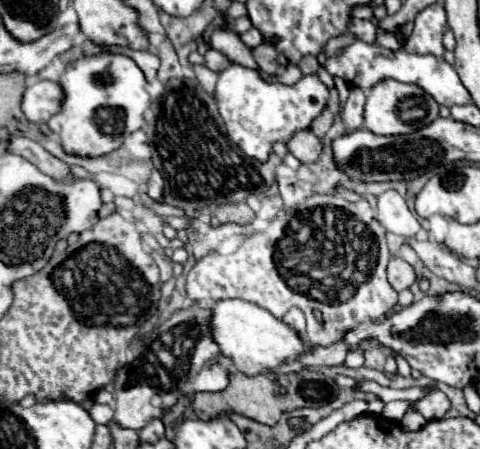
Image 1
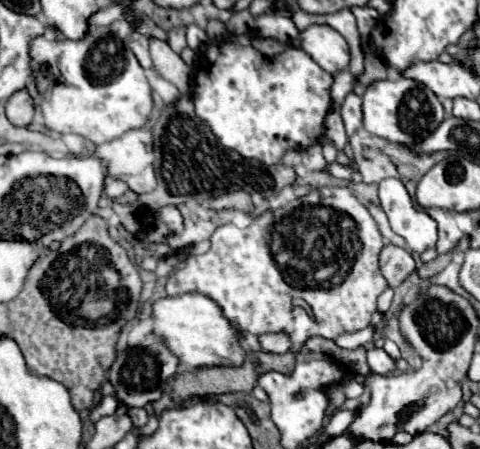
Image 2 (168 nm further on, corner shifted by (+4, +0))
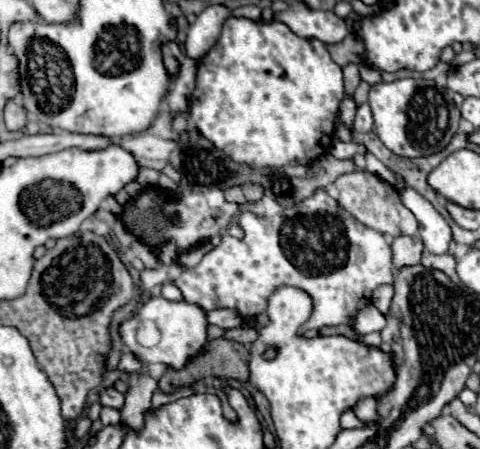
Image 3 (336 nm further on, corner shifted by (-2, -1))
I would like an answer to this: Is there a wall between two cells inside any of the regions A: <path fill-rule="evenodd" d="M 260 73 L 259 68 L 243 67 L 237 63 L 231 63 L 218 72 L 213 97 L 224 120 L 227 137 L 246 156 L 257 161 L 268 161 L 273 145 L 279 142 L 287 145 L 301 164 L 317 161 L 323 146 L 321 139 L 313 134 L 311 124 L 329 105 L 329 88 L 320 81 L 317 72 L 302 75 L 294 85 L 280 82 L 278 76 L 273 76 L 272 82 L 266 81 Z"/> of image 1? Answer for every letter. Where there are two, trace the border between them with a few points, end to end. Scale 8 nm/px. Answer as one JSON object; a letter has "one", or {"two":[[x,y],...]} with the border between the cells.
{"A":{"two":[[310,128],[298,130],[285,144]]}}

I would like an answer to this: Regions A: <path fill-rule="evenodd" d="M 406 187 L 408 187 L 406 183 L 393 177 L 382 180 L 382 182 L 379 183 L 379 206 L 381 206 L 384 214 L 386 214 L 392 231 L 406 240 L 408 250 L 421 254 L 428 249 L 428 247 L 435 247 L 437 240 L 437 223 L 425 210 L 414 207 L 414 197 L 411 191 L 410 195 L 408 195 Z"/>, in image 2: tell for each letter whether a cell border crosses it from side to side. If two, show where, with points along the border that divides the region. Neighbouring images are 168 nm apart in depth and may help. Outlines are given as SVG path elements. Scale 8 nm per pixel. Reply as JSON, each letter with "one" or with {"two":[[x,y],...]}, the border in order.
{"A":"one"}

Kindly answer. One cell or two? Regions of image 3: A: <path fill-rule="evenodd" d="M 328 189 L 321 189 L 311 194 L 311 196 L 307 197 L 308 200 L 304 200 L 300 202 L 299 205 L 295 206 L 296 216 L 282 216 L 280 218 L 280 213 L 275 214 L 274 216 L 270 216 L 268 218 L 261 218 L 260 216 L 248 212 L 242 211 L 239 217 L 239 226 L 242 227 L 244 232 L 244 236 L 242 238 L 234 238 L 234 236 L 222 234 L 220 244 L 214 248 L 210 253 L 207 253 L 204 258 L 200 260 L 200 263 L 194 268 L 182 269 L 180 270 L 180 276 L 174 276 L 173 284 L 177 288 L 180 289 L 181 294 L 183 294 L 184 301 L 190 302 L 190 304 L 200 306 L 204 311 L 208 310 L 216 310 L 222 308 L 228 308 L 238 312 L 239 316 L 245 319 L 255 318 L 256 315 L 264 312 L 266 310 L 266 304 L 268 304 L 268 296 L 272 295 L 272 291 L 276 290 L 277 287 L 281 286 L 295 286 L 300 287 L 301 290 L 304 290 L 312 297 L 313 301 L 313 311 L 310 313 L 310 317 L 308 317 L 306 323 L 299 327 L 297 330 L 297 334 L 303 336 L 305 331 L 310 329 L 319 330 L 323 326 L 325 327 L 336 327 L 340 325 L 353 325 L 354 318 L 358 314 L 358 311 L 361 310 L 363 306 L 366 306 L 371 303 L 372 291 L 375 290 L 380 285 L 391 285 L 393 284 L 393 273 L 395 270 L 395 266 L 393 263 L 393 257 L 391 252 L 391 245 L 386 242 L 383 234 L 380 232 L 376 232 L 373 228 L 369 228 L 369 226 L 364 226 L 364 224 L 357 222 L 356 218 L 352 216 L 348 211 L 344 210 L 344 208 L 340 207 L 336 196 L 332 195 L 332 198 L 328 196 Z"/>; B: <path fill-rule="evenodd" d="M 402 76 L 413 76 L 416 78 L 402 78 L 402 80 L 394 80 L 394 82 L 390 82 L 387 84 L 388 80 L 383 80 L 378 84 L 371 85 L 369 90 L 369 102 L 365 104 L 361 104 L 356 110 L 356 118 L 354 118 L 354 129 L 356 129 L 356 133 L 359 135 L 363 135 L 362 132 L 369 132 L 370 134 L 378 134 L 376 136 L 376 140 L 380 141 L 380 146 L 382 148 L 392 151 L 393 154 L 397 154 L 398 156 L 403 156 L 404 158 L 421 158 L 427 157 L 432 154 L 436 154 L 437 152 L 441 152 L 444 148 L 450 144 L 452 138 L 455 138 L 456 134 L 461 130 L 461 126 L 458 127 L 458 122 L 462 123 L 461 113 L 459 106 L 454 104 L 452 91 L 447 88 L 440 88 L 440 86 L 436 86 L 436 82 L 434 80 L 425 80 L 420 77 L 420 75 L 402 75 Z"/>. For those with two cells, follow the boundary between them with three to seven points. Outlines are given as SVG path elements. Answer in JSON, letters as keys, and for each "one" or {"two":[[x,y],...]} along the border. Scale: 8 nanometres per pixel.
{"A":"one","B":{"two":[[368,102],[373,119],[372,133]]}}

